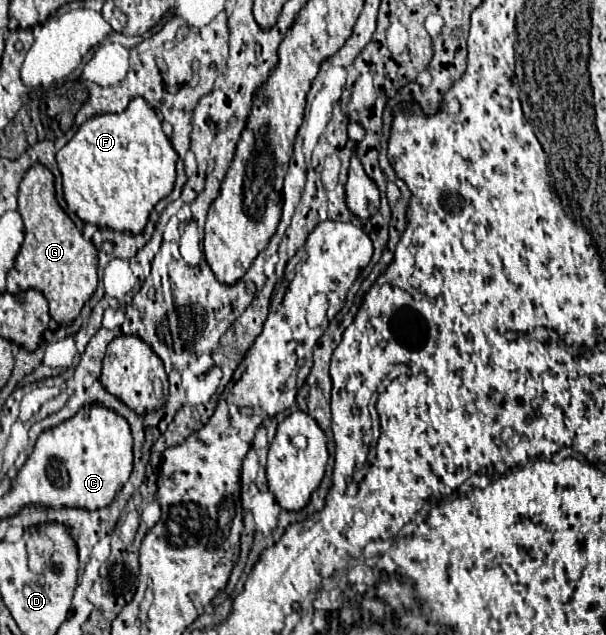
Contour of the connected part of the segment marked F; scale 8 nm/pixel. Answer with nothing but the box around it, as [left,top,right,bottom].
[57,97,179,235]

